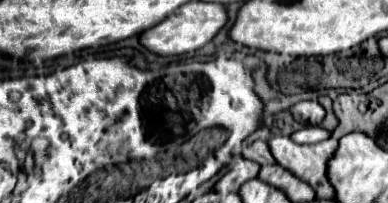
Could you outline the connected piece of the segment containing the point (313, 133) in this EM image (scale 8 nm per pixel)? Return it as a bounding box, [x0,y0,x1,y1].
[292,127,330,143]

